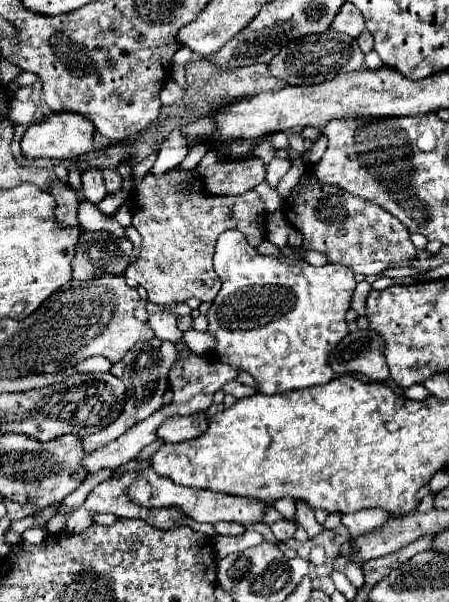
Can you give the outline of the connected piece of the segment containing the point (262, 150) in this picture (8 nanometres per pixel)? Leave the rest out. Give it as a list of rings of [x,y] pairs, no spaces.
[[[265,139],[260,140],[253,149],[253,155],[261,158],[266,167],[276,155],[276,149]]]

